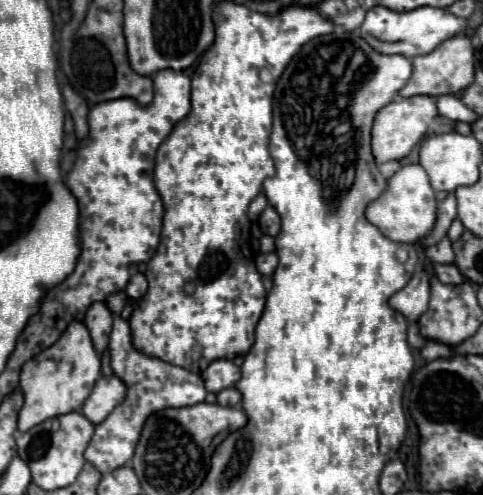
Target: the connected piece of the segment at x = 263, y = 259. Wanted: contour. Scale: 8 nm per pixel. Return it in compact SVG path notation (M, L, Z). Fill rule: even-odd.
M264 253L256 257L256 267L262 275L272 275L276 265L278 265L278 257L274 253Z

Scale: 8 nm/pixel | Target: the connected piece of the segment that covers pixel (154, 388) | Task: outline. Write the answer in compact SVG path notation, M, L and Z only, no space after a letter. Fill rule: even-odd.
M124 291L114 293L108 297L108 307L114 313L114 329L110 333L110 355L112 355L112 369L114 373L126 383L128 395L124 403L120 403L102 423L96 425L96 431L86 447L86 461L94 463L102 473L114 471L116 467L122 467L130 463L138 437L140 437L140 427L144 425L144 419L152 411L160 411L164 407L188 407L204 401L204 387L200 387L200 375L190 373L182 367L172 367L170 363L164 363L162 359L144 355L132 345L132 335L130 335L130 325L120 317L120 311L126 303Z

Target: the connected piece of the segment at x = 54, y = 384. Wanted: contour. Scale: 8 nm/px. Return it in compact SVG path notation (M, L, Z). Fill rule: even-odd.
M72 321L52 347L44 349L40 355L36 355L36 359L30 359L22 367L20 389L24 393L24 405L18 413L18 431L24 433L46 419L82 409L98 377L100 357L94 349L92 337L82 321Z

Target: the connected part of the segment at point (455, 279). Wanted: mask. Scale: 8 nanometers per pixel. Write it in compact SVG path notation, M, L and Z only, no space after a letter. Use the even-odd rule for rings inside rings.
M434 265L434 271L444 285L460 285L466 281L464 275L460 275L456 265Z

